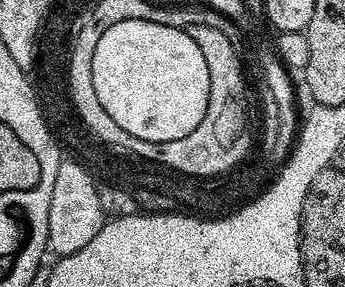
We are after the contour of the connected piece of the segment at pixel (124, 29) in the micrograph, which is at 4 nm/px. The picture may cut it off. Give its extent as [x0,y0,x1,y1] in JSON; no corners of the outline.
[94,20,210,142]

